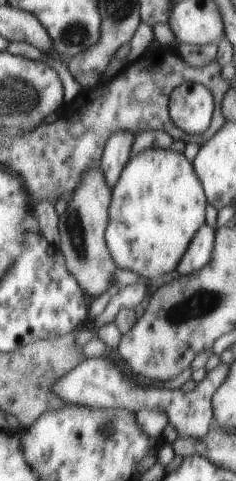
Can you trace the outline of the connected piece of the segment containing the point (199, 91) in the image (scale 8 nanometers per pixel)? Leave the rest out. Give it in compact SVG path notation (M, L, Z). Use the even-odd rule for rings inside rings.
M189 83L174 89L169 98L169 114L173 122L191 136L208 130L214 106L212 93L200 83Z

